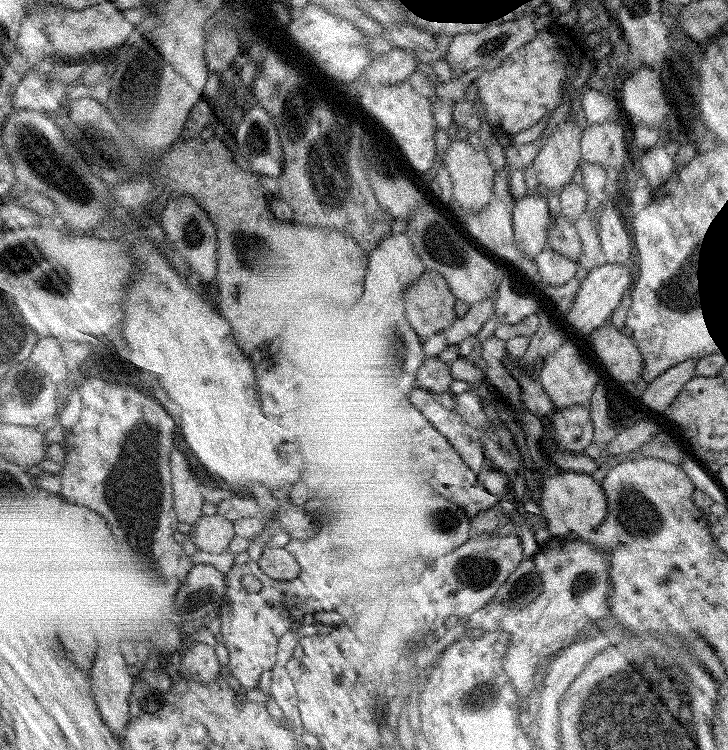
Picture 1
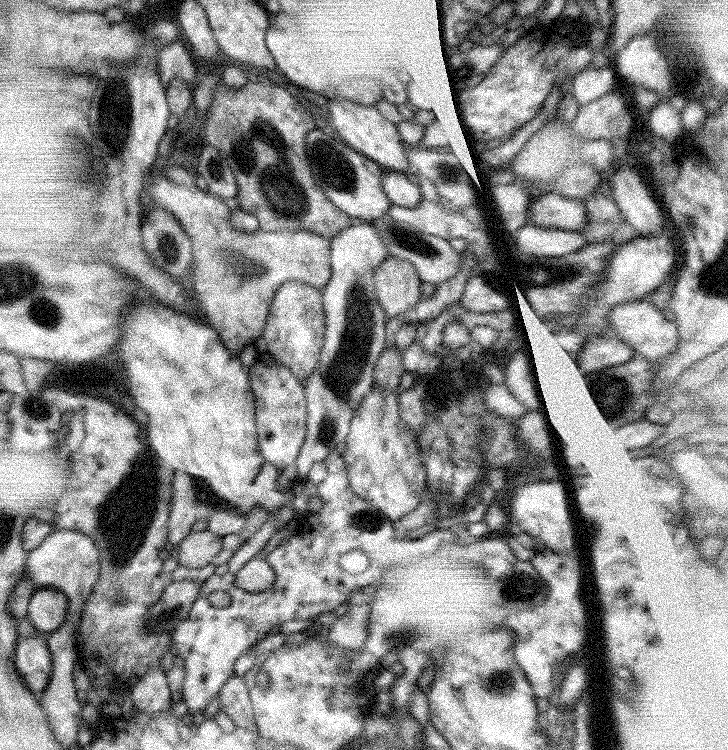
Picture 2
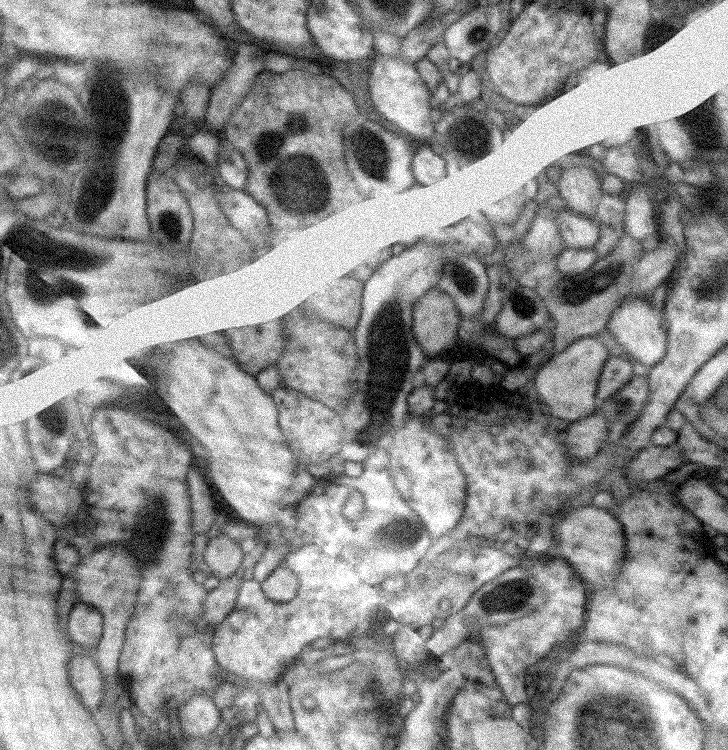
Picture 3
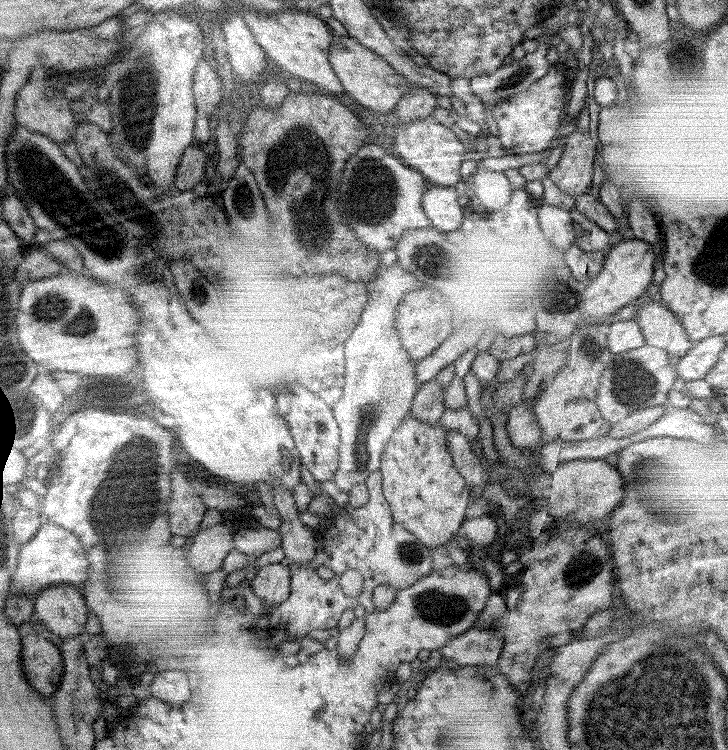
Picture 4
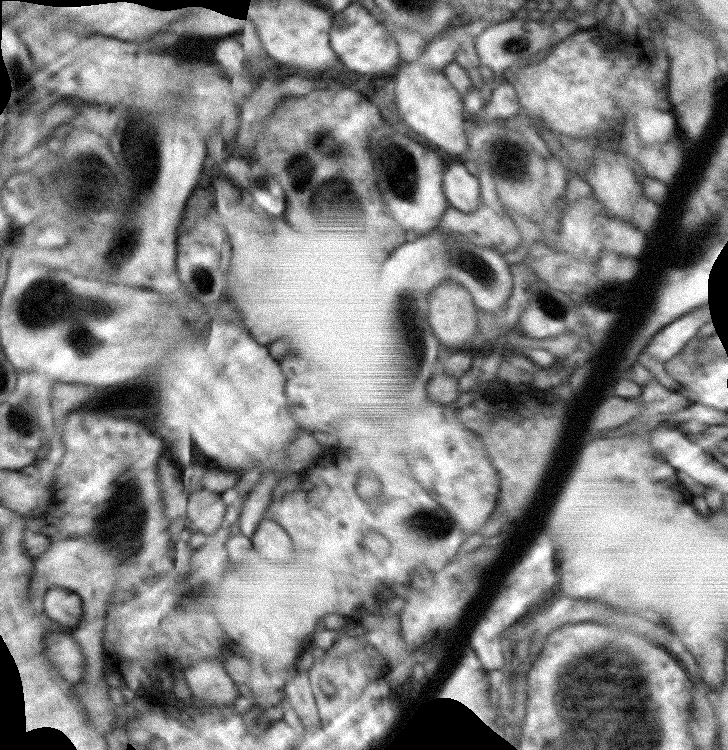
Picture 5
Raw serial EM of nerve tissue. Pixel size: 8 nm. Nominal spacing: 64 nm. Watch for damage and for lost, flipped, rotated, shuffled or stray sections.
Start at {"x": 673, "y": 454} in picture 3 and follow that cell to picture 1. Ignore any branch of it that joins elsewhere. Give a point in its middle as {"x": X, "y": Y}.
{"x": 637, "y": 436}

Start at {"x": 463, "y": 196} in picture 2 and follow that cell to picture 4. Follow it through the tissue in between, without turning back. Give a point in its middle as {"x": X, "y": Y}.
{"x": 493, "y": 188}

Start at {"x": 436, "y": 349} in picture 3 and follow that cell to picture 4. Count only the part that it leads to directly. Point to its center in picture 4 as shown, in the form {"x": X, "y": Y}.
{"x": 424, "y": 320}

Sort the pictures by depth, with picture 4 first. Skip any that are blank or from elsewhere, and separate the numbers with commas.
4, 1, 2, 5, 3

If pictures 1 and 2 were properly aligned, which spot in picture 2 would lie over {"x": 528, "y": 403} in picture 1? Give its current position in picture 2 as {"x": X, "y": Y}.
{"x": 482, "y": 405}

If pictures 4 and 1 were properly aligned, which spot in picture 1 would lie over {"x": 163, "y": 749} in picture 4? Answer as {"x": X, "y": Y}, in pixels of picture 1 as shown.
{"x": 193, "y": 718}

